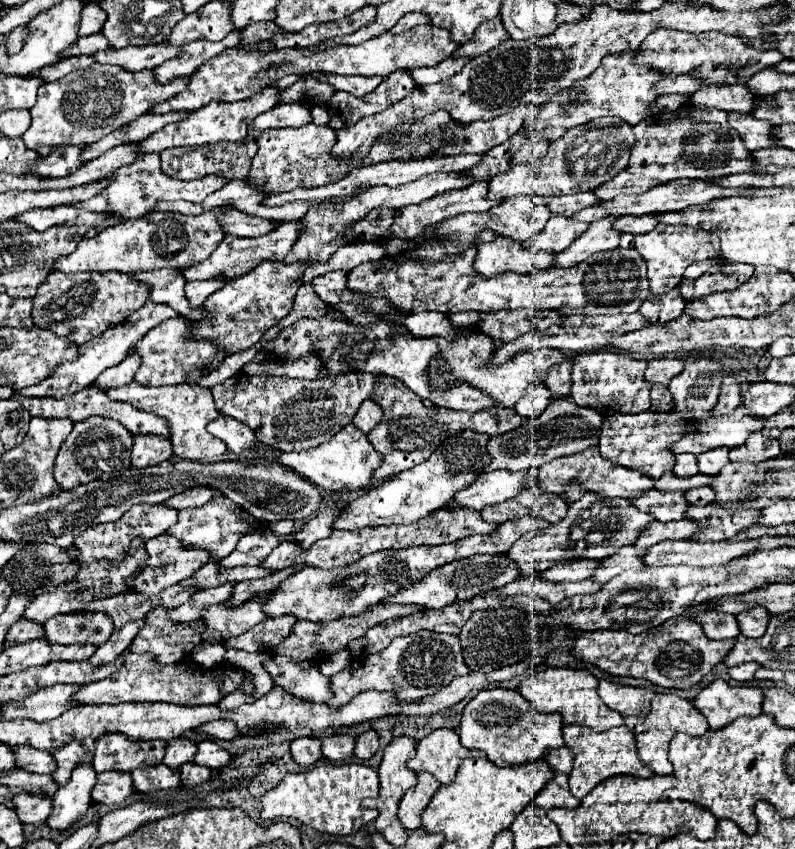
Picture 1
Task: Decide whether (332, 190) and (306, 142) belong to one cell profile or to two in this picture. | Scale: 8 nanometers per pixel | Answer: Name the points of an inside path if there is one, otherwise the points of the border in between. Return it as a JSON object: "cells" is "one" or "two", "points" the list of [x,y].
{"cells":"two","points":[[267,194],[281,194],[282,192],[289,192],[299,187],[311,188],[333,184],[341,180],[355,167]]}

